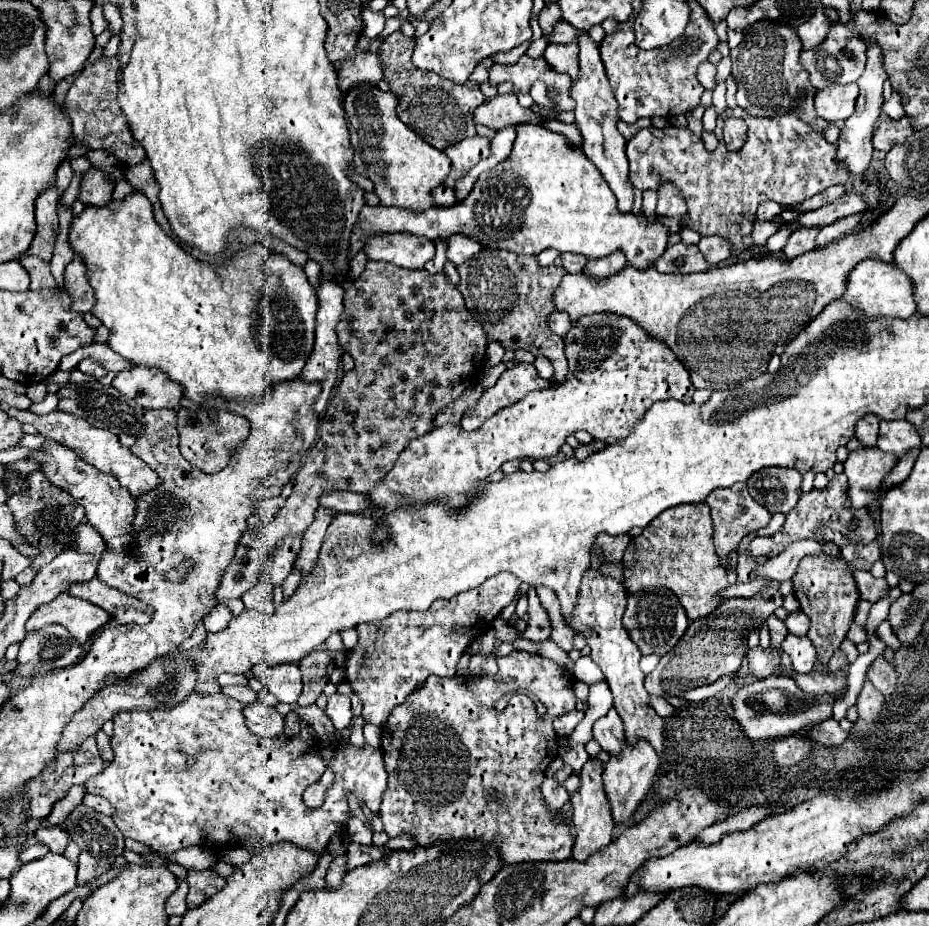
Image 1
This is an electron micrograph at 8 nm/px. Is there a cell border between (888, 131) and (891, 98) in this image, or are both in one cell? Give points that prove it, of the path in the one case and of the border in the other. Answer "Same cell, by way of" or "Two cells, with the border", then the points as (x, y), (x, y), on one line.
Two cells, with the border (889, 119), (892, 119), (892, 121), (898, 121), (899, 118), (902, 118), (905, 115)

